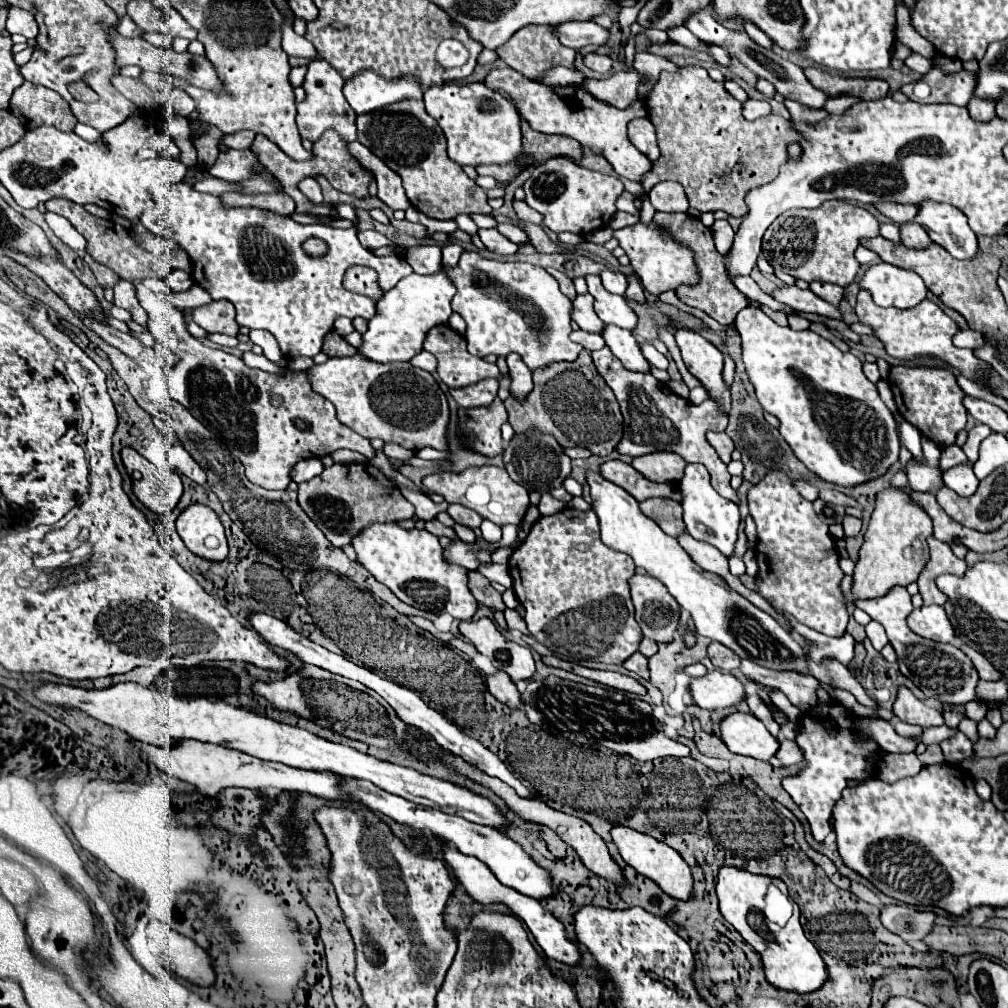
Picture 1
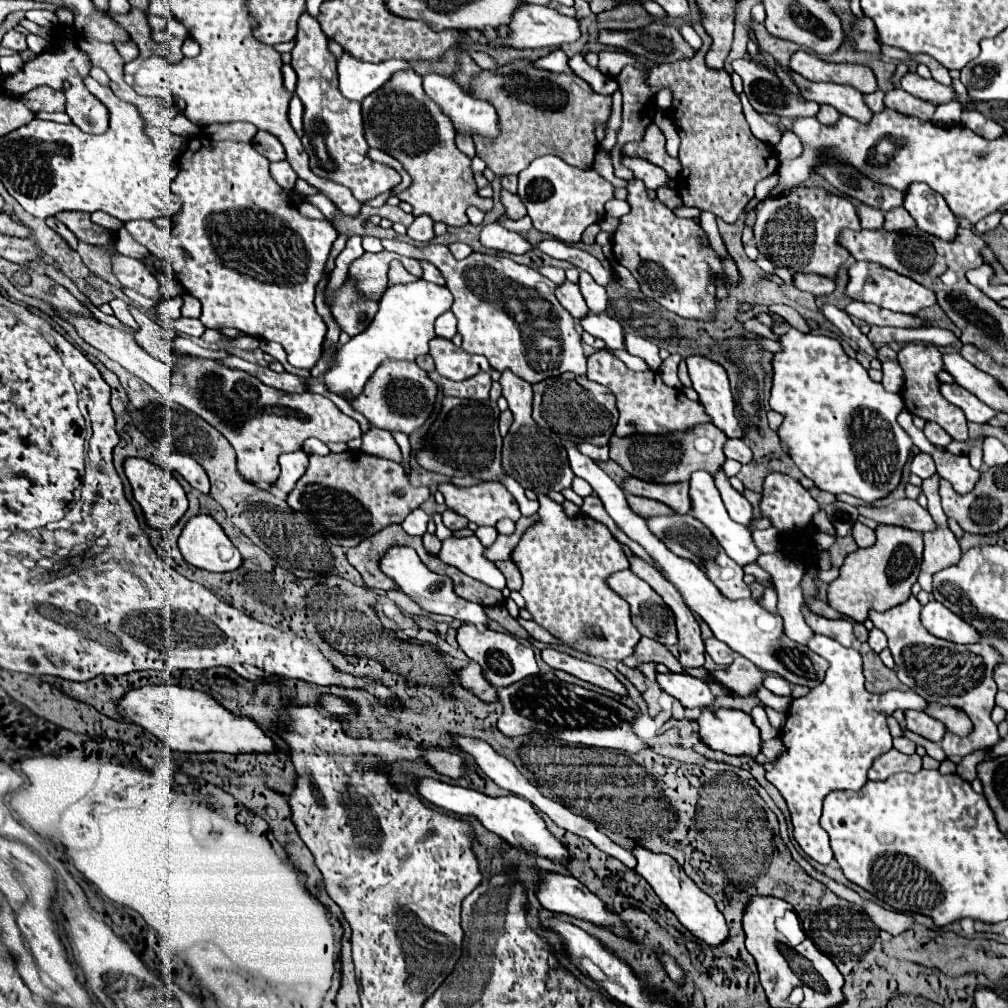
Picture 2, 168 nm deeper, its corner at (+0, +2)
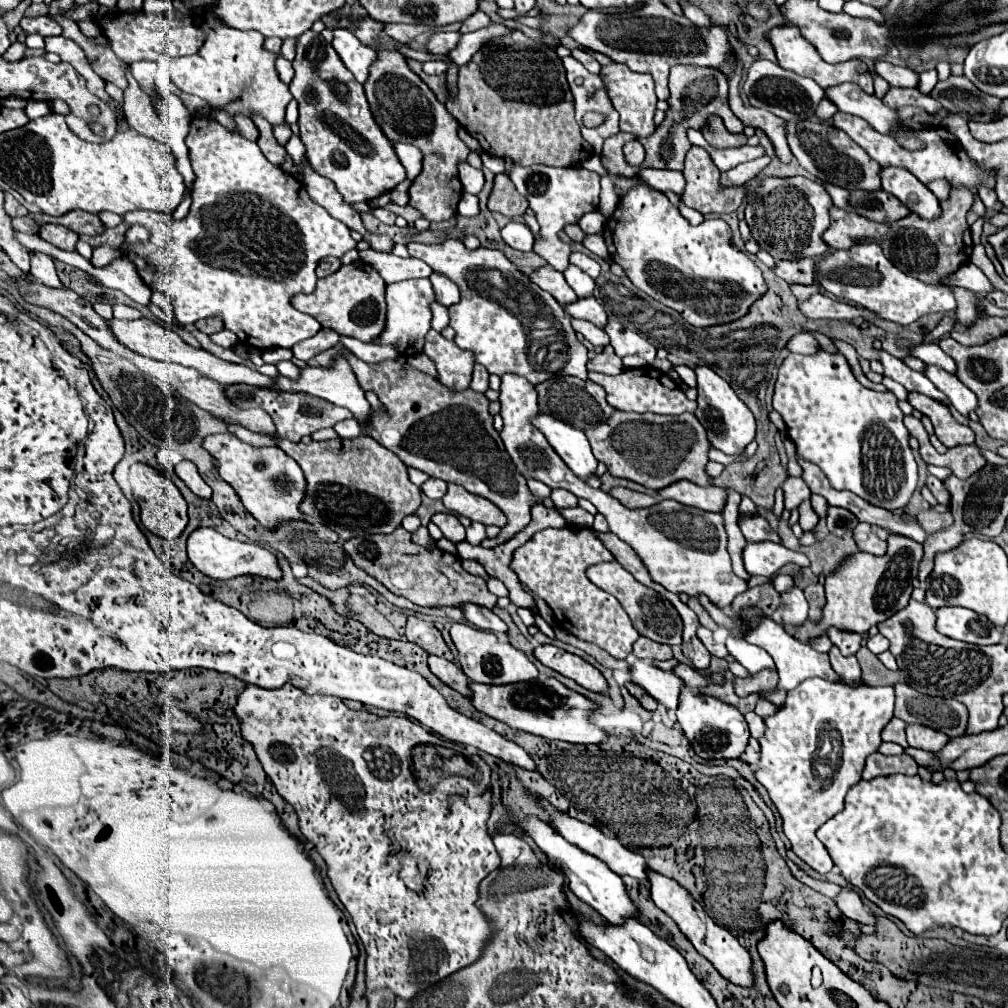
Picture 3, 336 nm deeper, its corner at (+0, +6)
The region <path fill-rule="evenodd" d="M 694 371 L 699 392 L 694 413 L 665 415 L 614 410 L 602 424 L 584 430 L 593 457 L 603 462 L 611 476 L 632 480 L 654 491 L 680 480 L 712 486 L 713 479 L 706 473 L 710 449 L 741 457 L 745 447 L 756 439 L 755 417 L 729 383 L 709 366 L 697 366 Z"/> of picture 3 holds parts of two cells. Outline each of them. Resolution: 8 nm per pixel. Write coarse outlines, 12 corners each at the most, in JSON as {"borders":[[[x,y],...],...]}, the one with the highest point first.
{"borders":[[[697,366],[697,409],[711,449],[741,457],[756,421],[729,383]],[[614,410],[584,433],[615,478],[712,486],[694,413]]]}

